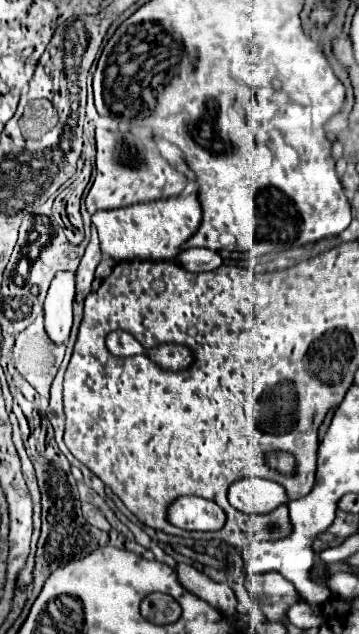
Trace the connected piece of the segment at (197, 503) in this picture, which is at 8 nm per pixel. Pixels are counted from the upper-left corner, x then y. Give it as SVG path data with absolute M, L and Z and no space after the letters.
M180 496L168 506L168 522L182 530L220 530L224 526L224 510L204 498Z

